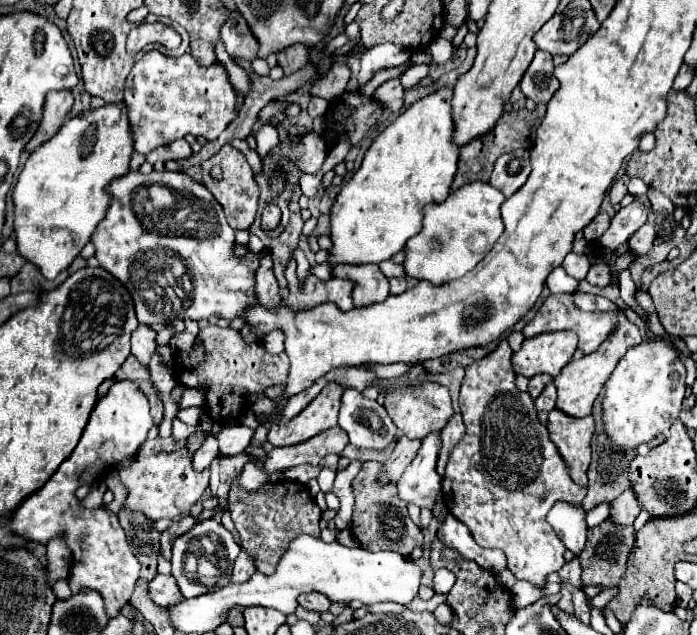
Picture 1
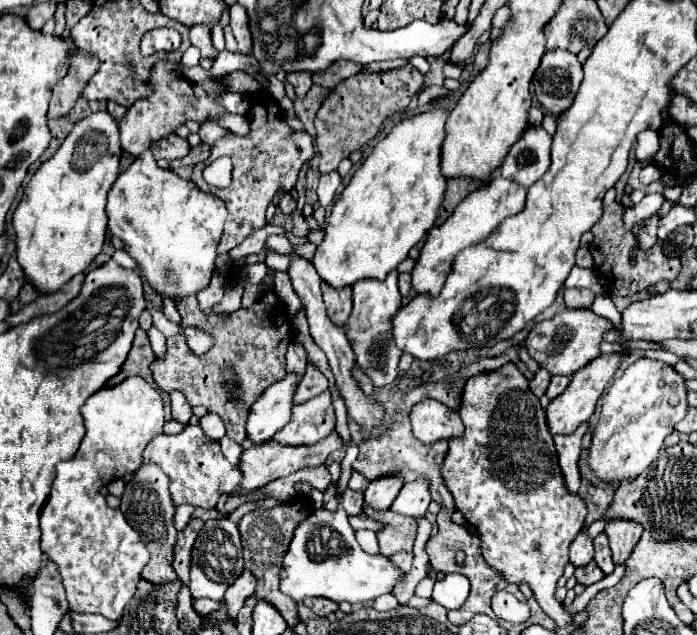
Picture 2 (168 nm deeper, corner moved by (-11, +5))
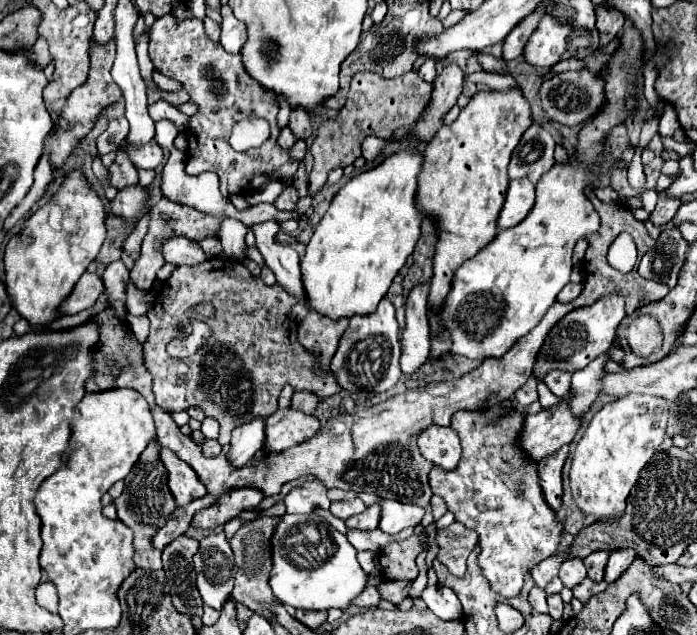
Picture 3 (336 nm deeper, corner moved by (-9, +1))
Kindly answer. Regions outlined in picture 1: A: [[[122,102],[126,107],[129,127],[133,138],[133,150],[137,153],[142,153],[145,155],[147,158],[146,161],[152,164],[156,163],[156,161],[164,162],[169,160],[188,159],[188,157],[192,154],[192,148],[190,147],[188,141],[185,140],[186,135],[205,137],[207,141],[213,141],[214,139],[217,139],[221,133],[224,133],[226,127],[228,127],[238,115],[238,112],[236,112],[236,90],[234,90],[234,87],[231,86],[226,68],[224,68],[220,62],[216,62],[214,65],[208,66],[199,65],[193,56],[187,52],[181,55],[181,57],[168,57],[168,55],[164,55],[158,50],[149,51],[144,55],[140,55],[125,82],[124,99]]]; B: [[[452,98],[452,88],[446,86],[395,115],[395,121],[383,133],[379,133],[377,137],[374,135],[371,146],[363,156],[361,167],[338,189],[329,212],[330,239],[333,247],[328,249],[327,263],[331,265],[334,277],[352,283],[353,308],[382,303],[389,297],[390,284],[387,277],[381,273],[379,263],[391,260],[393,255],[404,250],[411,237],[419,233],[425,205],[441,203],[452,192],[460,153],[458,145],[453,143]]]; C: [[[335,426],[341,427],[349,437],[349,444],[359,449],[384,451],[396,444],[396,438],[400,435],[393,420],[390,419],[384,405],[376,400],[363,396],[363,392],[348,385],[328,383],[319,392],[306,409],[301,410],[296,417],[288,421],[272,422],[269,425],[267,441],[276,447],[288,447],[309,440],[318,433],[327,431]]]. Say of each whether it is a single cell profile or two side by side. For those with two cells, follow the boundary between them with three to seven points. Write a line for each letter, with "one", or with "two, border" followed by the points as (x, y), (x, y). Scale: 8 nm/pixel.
A: two, border (184, 138), (177, 138), (167, 144), (161, 144), (145, 155)
B: two, border (378, 265), (374, 263), (342, 263), (338, 264), (333, 270)
C: two, border (343, 385), (337, 413), (336, 423), (338, 425)

